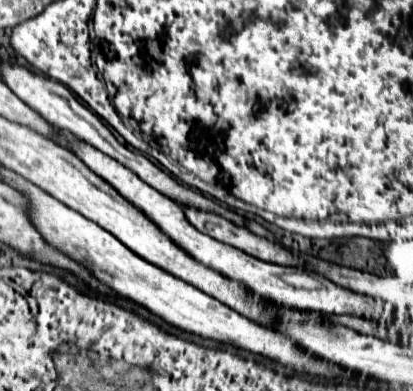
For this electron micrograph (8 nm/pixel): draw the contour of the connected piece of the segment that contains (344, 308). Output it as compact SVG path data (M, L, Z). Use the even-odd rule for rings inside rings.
M61 131L59 133L59 141L69 145L73 149L73 153L99 177L103 177L107 183L111 183L123 197L127 197L129 201L133 201L133 205L137 205L155 225L159 225L159 229L163 229L183 251L187 251L191 257L195 257L197 261L201 261L203 265L219 271L221 275L239 281L243 285L247 285L251 291L279 303L279 305L287 305L287 307L295 307L295 309L307 309L307 311L321 311L321 313L337 313L337 315L355 315L355 317L363 317L363 319L375 319L375 321L395 321L395 307L387 305L381 299L369 297L369 295L361 295L361 293L351 293L351 289L343 289L341 285L335 285L331 279L313 273L313 271L305 271L305 269L297 269L297 267L281 267L275 263L267 263L255 257L249 257L247 253L241 253L239 249L219 243L203 233L199 233L195 227L189 225L187 217L183 215L183 209L171 201L169 197L163 197L159 191L151 189L147 183L143 183L135 173L131 173L127 167L119 165L115 159L107 157L105 153L97 151L95 147L77 141L71 133Z

